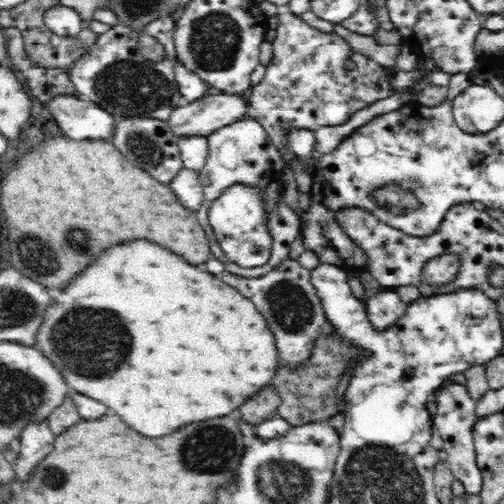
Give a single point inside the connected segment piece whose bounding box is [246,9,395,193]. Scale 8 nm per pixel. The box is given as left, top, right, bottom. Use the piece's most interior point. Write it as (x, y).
(306, 85)

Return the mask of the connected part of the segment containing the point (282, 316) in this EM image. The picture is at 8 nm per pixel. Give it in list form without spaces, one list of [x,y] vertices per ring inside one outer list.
[[[287,259],[264,277],[256,279],[241,278],[230,272],[222,272],[220,280],[234,286],[242,296],[250,298],[258,312],[266,318],[272,334],[276,336],[276,348],[280,358],[280,370],[302,370],[311,360],[317,338],[326,322],[323,305],[311,282],[311,272],[303,268],[297,260]]]

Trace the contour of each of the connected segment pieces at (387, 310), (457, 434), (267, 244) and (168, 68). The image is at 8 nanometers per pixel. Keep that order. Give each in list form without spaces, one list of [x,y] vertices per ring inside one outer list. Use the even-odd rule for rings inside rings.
[[[381,289],[372,298],[364,301],[368,321],[378,331],[389,329],[398,319],[402,319],[409,304],[405,304],[398,296],[395,289]]]
[[[442,384],[436,391],[436,414],[432,416],[433,428],[436,428],[442,436],[443,450],[447,454],[447,463],[450,465],[452,474],[470,495],[480,494],[482,488],[482,471],[477,465],[477,454],[473,443],[472,424],[477,418],[475,413],[477,404],[470,396],[469,390],[462,384]]]
[[[234,185],[210,205],[209,223],[215,235],[216,243],[224,252],[225,258],[241,268],[257,268],[263,266],[271,256],[272,238],[264,225],[264,205],[260,203],[257,190]]]
[[[162,17],[144,26],[144,32],[164,45],[165,56],[159,62],[147,60],[138,52],[138,32],[128,25],[116,24],[108,32],[97,35],[98,42],[70,67],[71,82],[80,96],[102,106],[110,114],[121,117],[154,117],[167,121],[170,113],[188,102],[178,88],[174,62],[176,17]]]

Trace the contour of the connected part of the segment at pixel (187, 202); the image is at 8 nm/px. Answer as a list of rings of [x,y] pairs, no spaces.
[[[188,168],[182,169],[169,187],[176,193],[180,204],[188,211],[197,212],[201,207],[204,193],[198,172]]]

